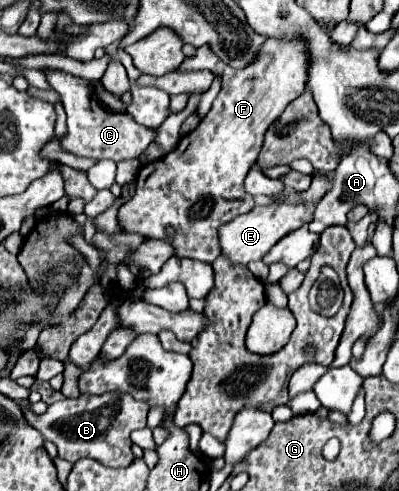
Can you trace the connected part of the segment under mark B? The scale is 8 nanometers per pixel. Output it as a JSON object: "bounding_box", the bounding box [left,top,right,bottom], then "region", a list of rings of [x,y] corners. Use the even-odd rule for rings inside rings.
{"bounding_box":[19,392,149,468],"region":[[[105,392],[105,394],[81,394],[75,400],[59,400],[51,404],[43,414],[35,414],[29,408],[29,398],[19,400],[19,406],[29,420],[33,428],[37,428],[45,440],[53,442],[59,450],[59,456],[77,462],[79,458],[95,458],[101,464],[107,464],[111,468],[129,466],[133,462],[131,452],[131,438],[129,434],[133,430],[139,430],[147,422],[147,410],[149,406],[145,402],[135,400],[131,394],[121,392]]]}

